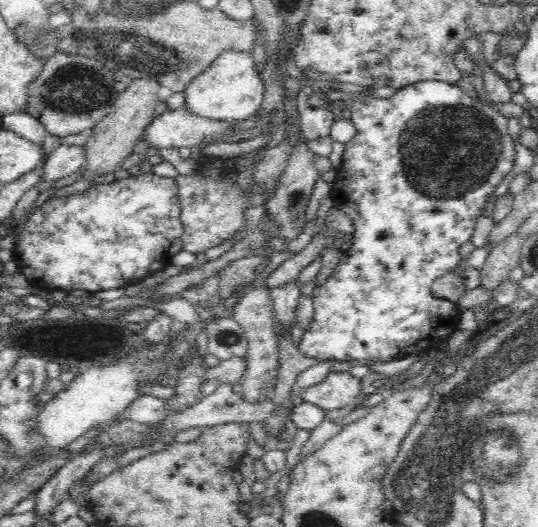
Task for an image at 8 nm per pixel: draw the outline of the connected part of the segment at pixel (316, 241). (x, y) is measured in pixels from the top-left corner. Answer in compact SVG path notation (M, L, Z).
M323 233L314 236L311 243L309 243L303 251L296 254L293 258L282 262L266 278L266 286L269 289L274 289L275 287L280 287L293 279L297 279L300 272L306 266L309 266L317 256L320 256L325 242L325 235Z

